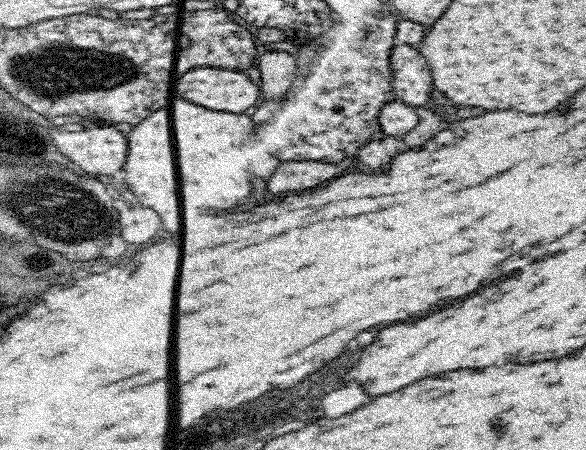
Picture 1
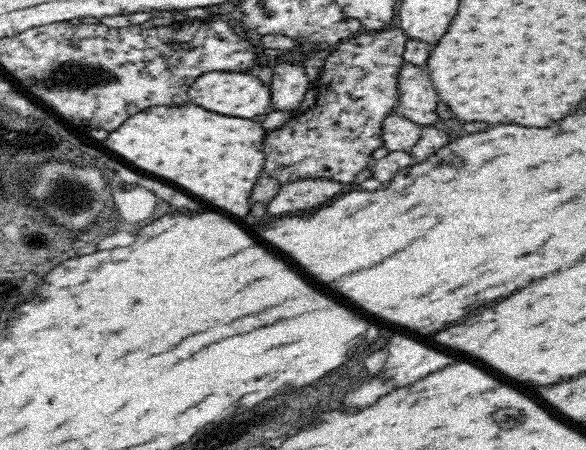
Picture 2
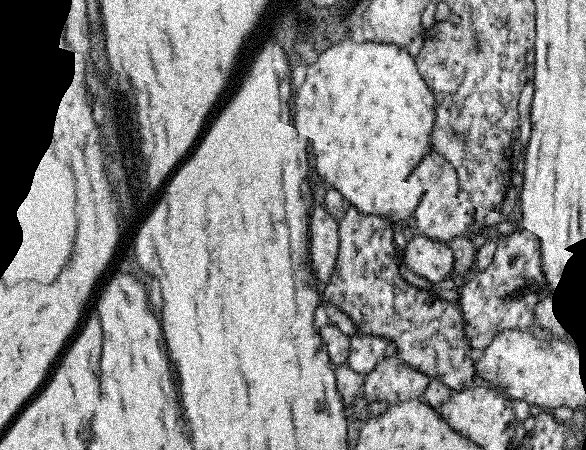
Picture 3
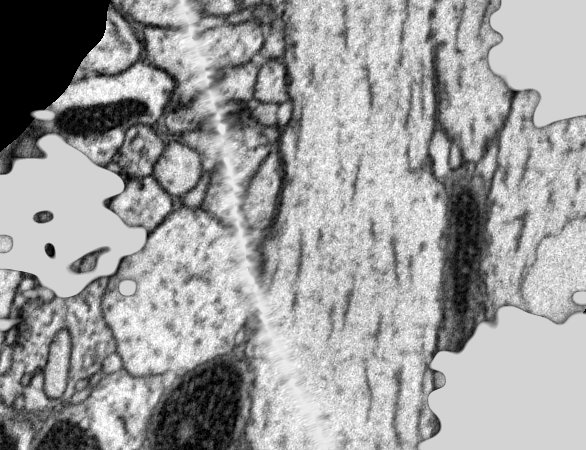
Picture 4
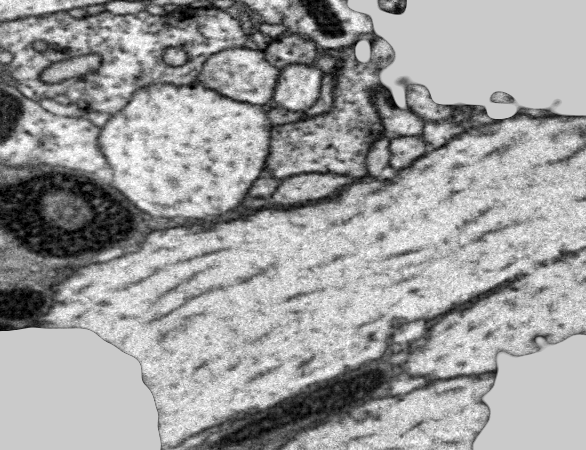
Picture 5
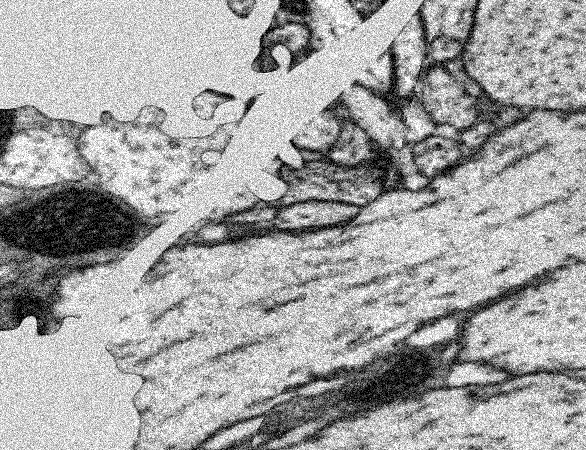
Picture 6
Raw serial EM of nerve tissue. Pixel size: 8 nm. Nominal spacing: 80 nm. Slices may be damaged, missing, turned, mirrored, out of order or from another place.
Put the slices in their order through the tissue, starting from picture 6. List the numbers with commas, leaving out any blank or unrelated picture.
6, 4, 5, 3, 2, 1

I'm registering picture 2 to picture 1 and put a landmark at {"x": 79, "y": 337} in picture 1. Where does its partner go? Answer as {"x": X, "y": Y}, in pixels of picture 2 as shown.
{"x": 78, "y": 316}

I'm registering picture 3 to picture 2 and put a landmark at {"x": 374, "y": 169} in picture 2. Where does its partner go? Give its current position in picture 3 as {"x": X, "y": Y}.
{"x": 334, "y": 320}

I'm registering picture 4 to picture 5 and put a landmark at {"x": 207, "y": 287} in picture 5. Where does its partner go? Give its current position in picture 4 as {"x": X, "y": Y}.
{"x": 310, "y": 324}

